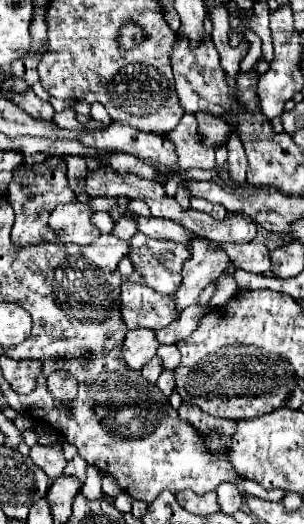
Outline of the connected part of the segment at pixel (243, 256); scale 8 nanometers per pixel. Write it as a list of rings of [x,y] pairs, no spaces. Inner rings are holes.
[[[224,243],[224,251],[230,255],[234,267],[250,271],[250,273],[268,273],[270,271],[270,251],[262,243],[246,243],[246,245],[232,245]]]

